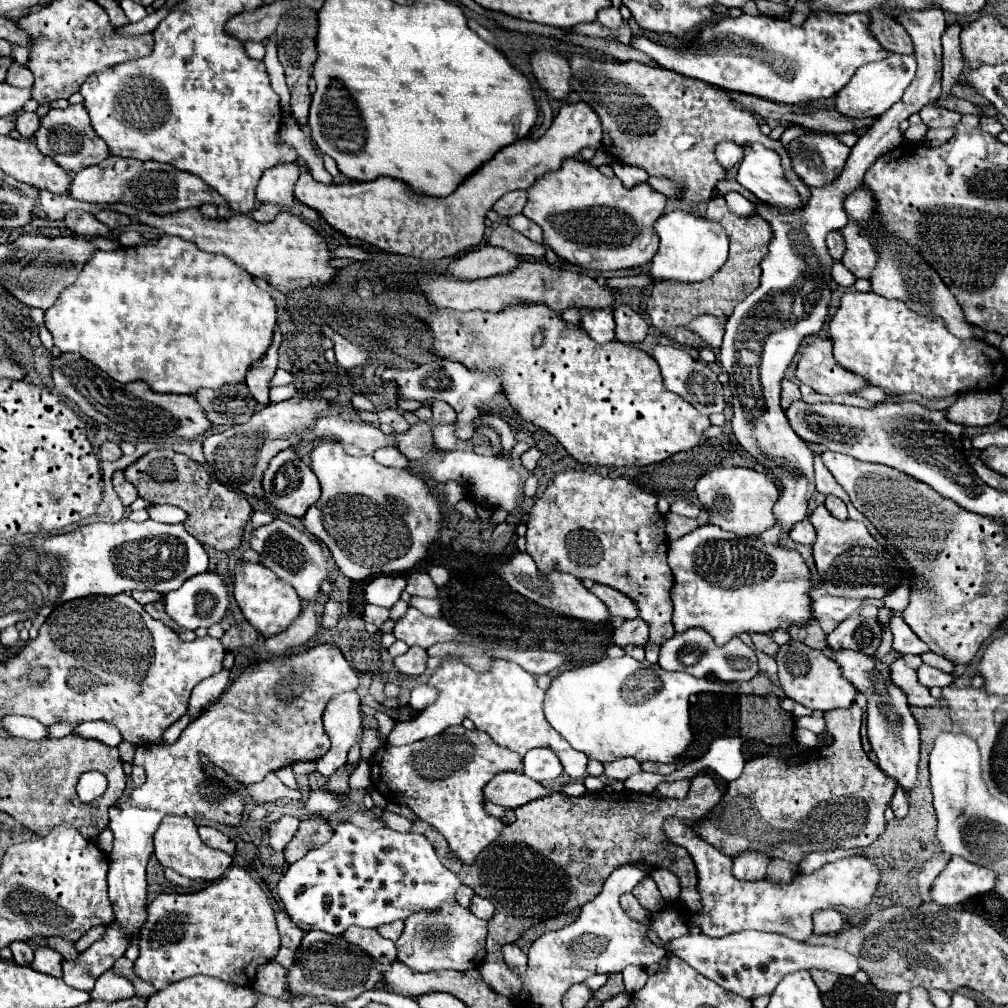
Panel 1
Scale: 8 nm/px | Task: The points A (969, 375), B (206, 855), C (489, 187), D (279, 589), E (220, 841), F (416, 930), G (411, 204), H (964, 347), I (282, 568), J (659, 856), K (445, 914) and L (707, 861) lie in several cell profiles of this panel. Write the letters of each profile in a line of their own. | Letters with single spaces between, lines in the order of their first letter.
A H
B
C G
D
E
F K
I
J
L

